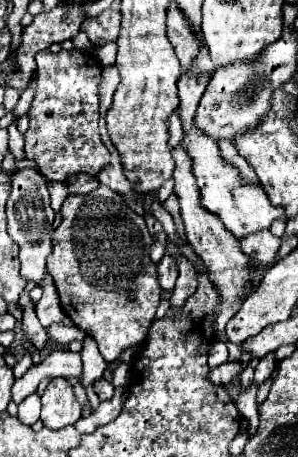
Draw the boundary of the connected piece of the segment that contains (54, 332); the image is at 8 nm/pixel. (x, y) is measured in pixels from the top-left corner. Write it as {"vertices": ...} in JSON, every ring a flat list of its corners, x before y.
{"vertices":[[60,323,50,325,46,331,48,331,50,339,54,339,60,345,68,345,70,341,82,341,88,337,82,329,68,329,66,325,60,325]]}

